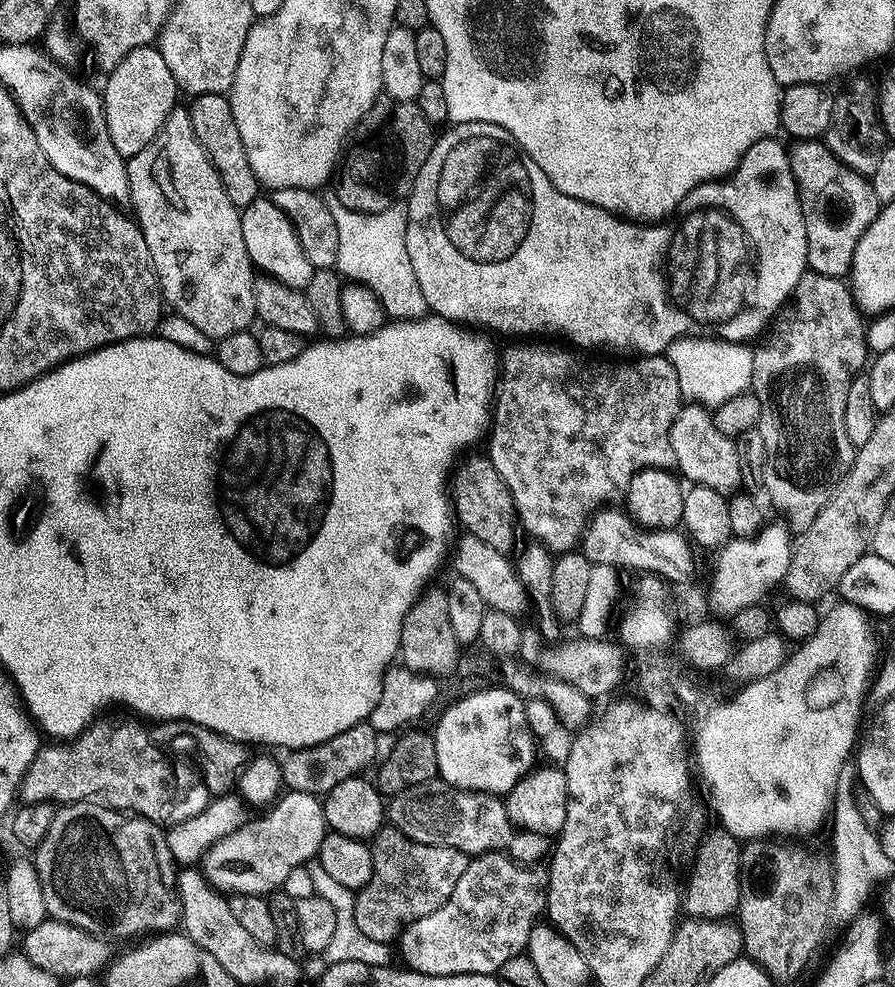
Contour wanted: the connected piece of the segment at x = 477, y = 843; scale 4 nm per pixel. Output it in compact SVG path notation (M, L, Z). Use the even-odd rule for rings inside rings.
M439 778L429 784L410 786L410 790L402 790L391 797L386 804L386 820L414 842L450 846L470 858L482 856L485 852L503 852L521 866L532 866L535 860L546 856L545 837L518 830L515 824L510 823L504 800L499 795L466 792Z

